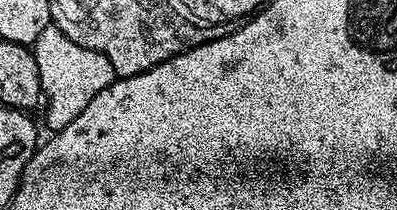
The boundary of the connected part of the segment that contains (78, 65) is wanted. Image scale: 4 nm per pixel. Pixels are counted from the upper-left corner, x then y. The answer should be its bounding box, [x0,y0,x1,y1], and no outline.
[33,25,116,133]

